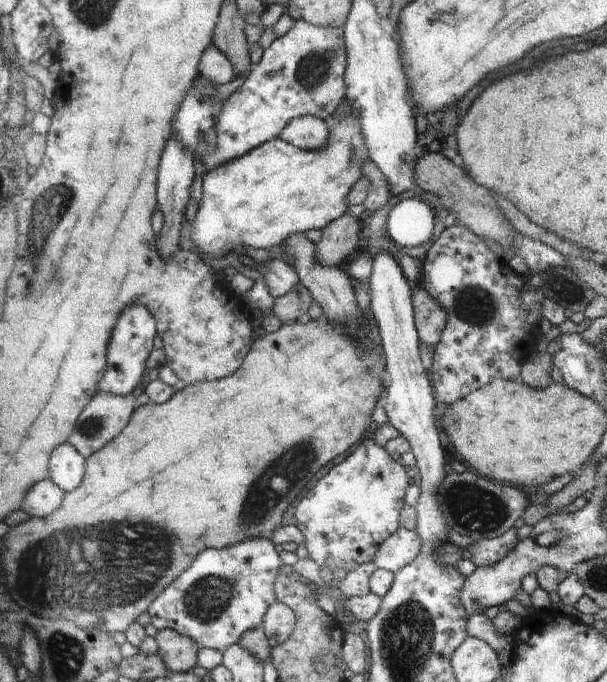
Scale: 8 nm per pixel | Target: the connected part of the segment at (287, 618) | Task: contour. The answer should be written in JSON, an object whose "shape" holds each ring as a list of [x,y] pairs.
{"shape":[[[280,602],[271,604],[261,623],[271,650],[274,650],[280,644],[284,644],[290,638],[290,635],[294,632],[295,622],[293,610],[288,608],[286,604]]]}

